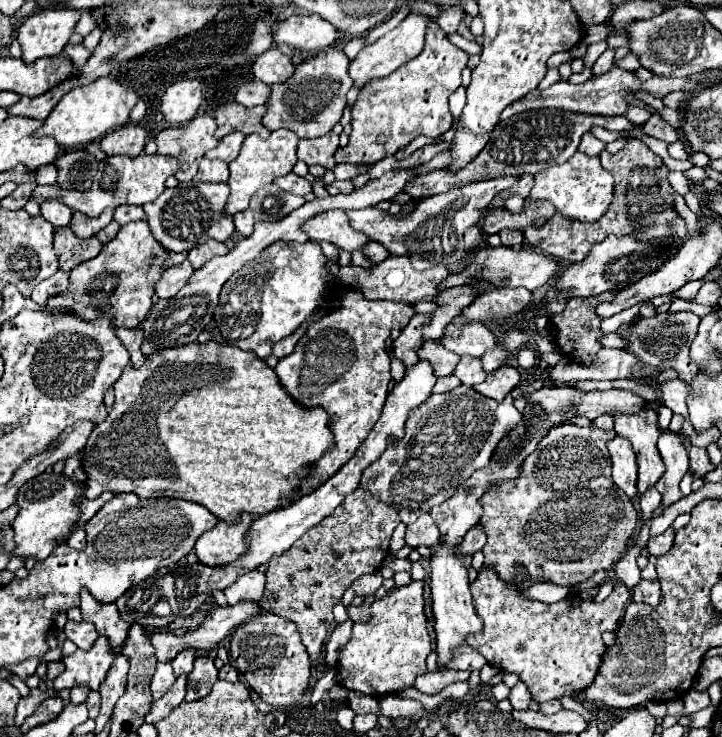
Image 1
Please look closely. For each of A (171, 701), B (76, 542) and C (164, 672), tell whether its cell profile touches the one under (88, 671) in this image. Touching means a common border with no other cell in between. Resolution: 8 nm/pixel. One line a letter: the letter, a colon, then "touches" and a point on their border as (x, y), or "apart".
A: apart
B: apart
C: apart

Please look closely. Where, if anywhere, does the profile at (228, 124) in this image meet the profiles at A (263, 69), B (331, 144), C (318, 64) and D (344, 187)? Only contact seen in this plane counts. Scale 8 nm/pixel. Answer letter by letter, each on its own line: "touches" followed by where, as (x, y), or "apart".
A: apart
B: apart
C: touches (262, 119)
D: apart

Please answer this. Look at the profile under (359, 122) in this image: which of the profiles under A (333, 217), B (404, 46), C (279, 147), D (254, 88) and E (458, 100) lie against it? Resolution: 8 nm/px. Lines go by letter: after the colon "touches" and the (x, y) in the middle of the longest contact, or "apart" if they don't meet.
A: apart
B: touches (405, 62)
C: apart
D: apart
E: touches (448, 102)

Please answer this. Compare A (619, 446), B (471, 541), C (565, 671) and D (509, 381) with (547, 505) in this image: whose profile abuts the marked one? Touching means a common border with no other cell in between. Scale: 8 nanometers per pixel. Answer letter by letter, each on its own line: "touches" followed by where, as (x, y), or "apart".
A: touches (610, 470)
B: touches (485, 534)
C: touches (498, 575)
D: apart

